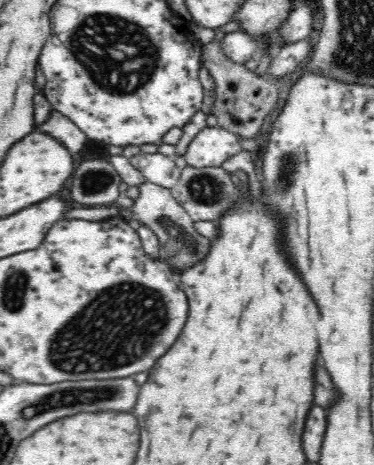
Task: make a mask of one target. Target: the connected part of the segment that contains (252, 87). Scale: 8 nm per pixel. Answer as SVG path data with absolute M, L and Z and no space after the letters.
M213 39L204 44L202 51L202 67L213 75L216 83L217 102L213 111L219 120L219 127L240 136L241 140L255 137L263 121L277 102L279 102L279 87L266 77L258 78L245 65L238 64L225 56L221 41Z

